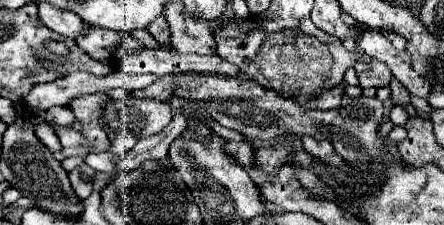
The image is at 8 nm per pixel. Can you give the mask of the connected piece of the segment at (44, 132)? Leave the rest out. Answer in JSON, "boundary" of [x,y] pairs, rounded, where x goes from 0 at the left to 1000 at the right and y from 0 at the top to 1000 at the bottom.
{"boundary":[[[86,551],[86,560],[77,560],[77,587],[81,587],[86,622],[95,622],[117,676],[140,667],[140,640],[135,640],[135,622],[131,622],[131,604],[113,551]]]}

